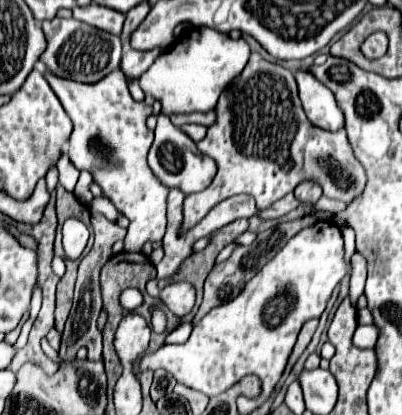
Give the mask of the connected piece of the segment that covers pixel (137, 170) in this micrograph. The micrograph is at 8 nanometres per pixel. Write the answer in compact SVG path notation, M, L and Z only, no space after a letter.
M48 69L44 71L44 77L74 123L74 131L68 141L70 161L76 169L90 171L104 197L108 197L114 207L130 219L124 249L142 251L144 243L162 241L166 229L168 189L154 177L146 163L148 149L154 141L154 133L146 127L146 119L152 115L152 107L144 101L132 99L126 77L120 69L92 85L60 79Z

